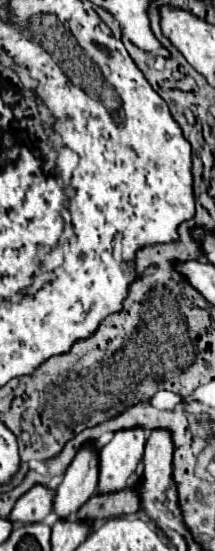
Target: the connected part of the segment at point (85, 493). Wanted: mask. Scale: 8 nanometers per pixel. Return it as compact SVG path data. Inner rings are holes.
M84 446L70 468L64 474L62 484L54 496L54 514L66 520L78 512L78 508L96 492L98 488L98 452L92 446Z

